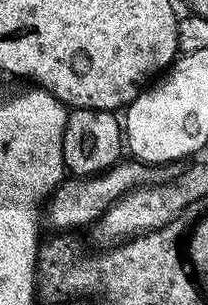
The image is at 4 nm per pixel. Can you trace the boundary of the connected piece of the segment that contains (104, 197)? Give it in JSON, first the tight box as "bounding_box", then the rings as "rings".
{"bounding_box":[50,159,176,231],"rings":[[[122,159],[101,173],[93,176],[79,176],[77,179],[63,180],[62,184],[50,194],[50,221],[58,231],[74,231],[77,225],[97,222],[110,205],[116,203],[125,193],[139,186],[150,186],[173,181],[176,170],[173,164],[146,164],[135,159]]]}

